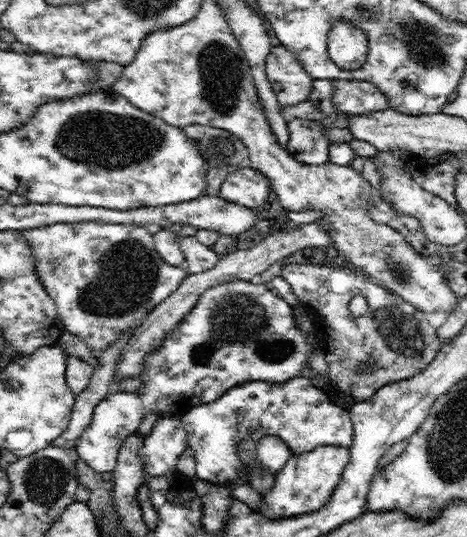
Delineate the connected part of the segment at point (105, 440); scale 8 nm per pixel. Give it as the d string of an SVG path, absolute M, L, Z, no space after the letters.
M230 280L206 289L193 308L179 320L179 324L175 324L175 328L165 334L160 350L144 359L143 372L139 374L144 382L140 392L120 392L115 389L94 408L92 421L76 440L76 452L101 475L101 479L113 480L119 448L127 436L138 432L139 424L146 414L154 413L159 418L169 413L181 419L190 408L213 402L237 385L259 380L287 382L301 375L309 363L311 346L318 343L314 335L308 339L307 335L303 335L295 323L293 307L279 294L268 290L265 283Z

